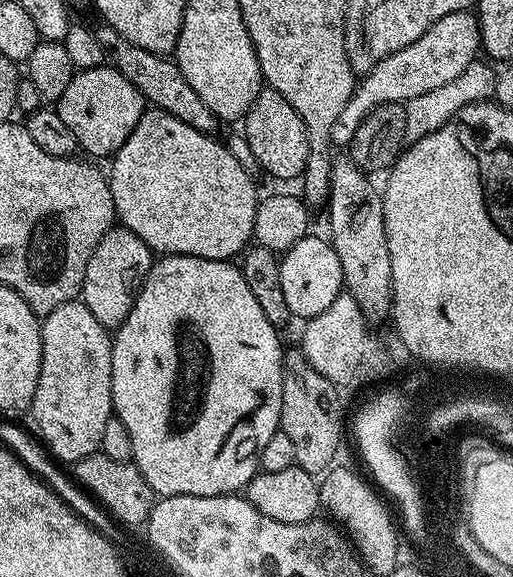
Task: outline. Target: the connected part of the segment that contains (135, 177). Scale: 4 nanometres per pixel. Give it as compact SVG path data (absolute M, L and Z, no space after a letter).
M149 107L139 123L135 123L135 131L131 131L127 143L113 154L111 164L107 180L115 203L116 220L143 239L154 254L229 261L250 244L259 192L253 186L251 174L243 171L239 159L235 159L216 136L195 131L195 127L187 127L183 119Z

